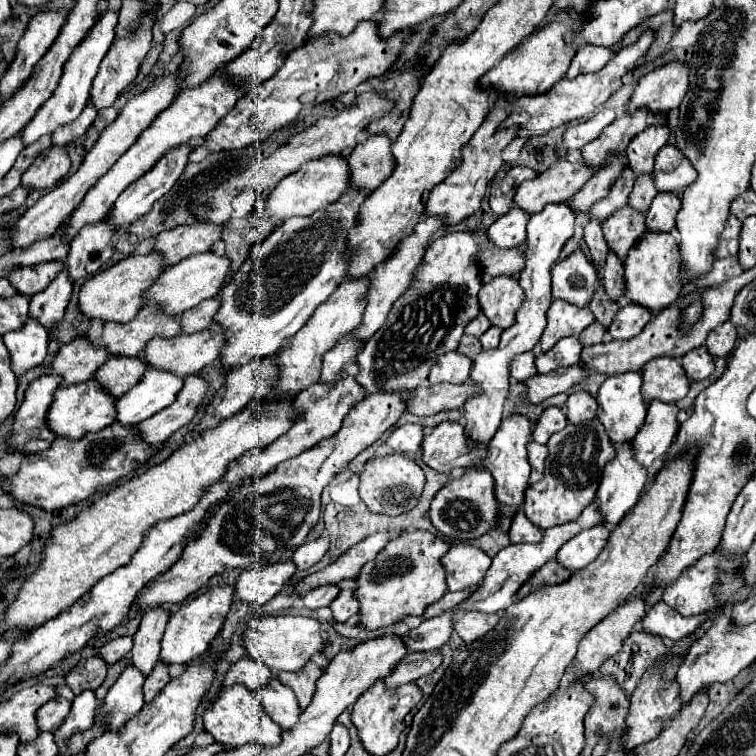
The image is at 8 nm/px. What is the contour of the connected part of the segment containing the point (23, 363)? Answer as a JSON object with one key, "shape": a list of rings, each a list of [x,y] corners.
{"shape":[[[29,319],[21,331],[9,331],[9,335],[3,335],[3,341],[11,357],[11,371],[21,377],[43,363],[49,335],[37,321]]]}

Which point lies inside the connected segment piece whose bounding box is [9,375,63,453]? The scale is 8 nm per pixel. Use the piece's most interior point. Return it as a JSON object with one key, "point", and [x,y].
{"point":[31,434]}

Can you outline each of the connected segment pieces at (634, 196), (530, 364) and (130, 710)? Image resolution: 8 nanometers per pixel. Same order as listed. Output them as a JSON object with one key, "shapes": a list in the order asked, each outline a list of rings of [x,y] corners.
{"shapes":[[[[641,175],[641,179],[635,179],[635,187],[629,195],[629,207],[639,211],[639,213],[647,213],[649,203],[653,201],[653,197],[657,195],[657,189],[653,185],[653,177],[651,175]]],[[[529,351],[529,353],[515,355],[509,365],[509,375],[511,375],[511,379],[517,379],[517,381],[525,381],[525,379],[531,379],[533,375],[537,375],[533,353]]],[[[127,665],[117,683],[109,689],[107,697],[101,701],[95,713],[95,725],[103,725],[107,733],[121,731],[129,719],[133,719],[143,703],[143,675]]]]}

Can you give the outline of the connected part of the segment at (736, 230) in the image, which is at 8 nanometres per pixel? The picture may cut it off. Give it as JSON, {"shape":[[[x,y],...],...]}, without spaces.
{"shape":[[[731,215],[721,239],[739,239],[739,235],[741,235],[741,221],[735,215]]]}

